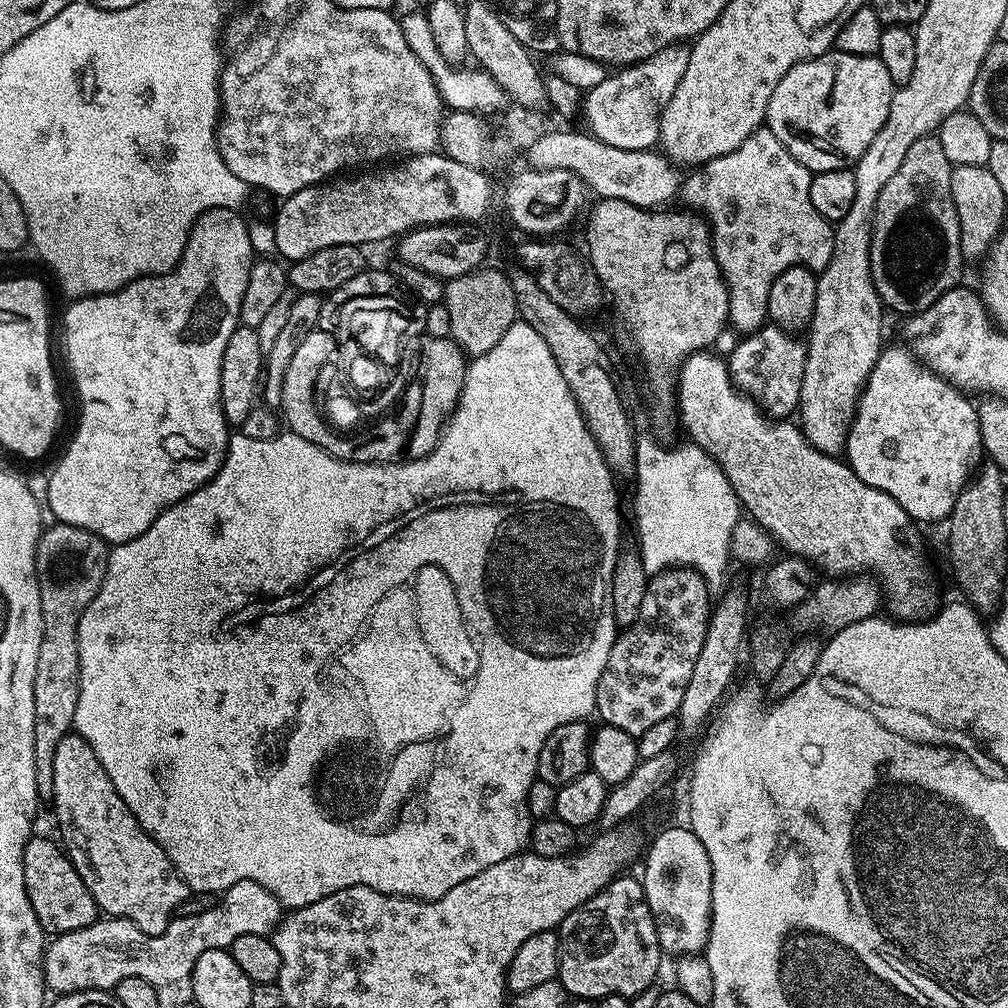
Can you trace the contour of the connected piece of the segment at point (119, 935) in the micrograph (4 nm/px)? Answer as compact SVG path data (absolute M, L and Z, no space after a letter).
M239 880L209 908L193 916L177 915L162 934L151 936L128 920L100 918L82 930L55 937L44 954L44 983L53 993L115 989L122 978L146 978L157 986L187 981L206 950L231 949L234 938L242 934L271 937L282 919L282 905L270 890L258 882Z

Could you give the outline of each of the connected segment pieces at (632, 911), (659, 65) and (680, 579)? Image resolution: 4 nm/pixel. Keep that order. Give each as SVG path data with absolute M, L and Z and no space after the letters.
M621 874L609 882L601 892L596 892L578 910L574 910L560 923L560 974L559 981L569 997L581 996L595 1002L603 996L637 996L642 990L657 983L662 953L658 942L658 930L646 902L643 883L629 874Z
M663 48L648 60L623 67L617 74L609 74L606 82L589 89L582 102L582 114L588 122L589 133L610 146L624 150L653 149L660 138L662 110L669 104L682 74L686 74L688 48Z
M692 568L665 569L649 579L641 613L631 627L621 631L614 639L606 668L599 678L595 694L595 711L604 724L625 730L639 737L657 722L679 713L687 683L694 672L694 664L701 654L708 623L712 613L711 589L700 573Z

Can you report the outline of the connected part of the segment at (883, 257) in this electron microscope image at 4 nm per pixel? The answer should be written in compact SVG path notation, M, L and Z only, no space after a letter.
M939 135L923 136L918 138L918 142L914 142L914 146L910 146L910 150L906 150L906 158L902 158L898 174L894 174L894 178L890 178L886 186L882 186L882 194L878 194L878 206L872 219L870 270L881 301L891 311L893 308L896 312L908 312L907 314L921 312L934 306L934 302L938 302L942 294L961 283L960 275L964 272L966 257L960 249L960 223L954 198L950 194L953 167L942 150Z

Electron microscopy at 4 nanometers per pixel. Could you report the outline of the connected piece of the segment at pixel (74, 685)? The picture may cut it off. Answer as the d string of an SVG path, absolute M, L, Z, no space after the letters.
M52 522L40 533L36 547L36 577L38 594L42 598L42 646L38 650L38 674L34 674L34 758L36 759L36 789L40 800L51 801L54 778L54 750L62 737L74 728L74 714L80 693L80 659L78 658L78 626L86 606L98 594L108 565L109 545L98 534L85 528Z

